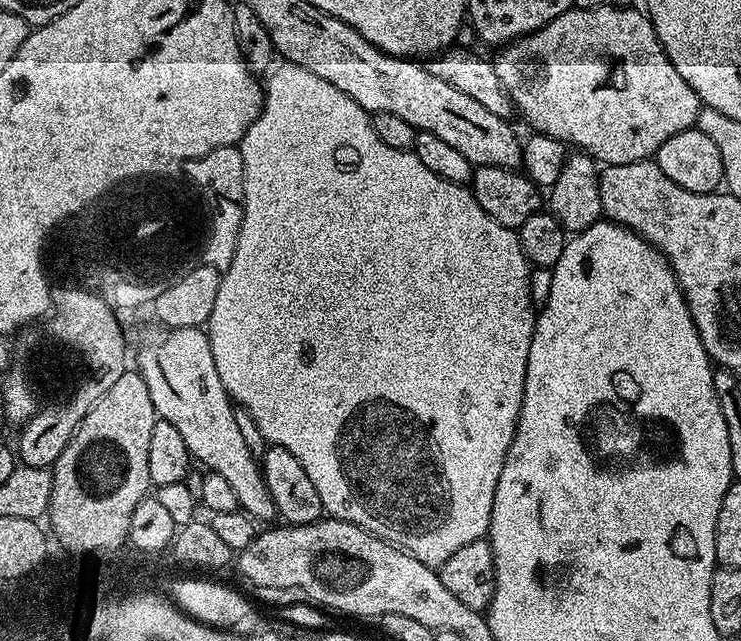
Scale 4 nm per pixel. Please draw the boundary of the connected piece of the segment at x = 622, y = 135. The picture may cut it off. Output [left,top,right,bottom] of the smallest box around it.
[492,2,702,166]

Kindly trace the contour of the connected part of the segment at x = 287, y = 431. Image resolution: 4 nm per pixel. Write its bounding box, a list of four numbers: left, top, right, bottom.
[206,62,537,569]

